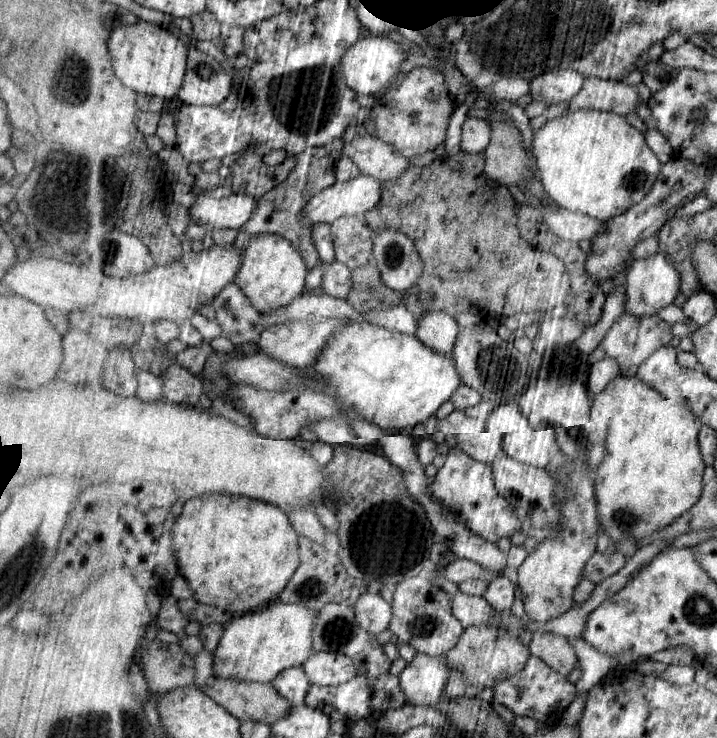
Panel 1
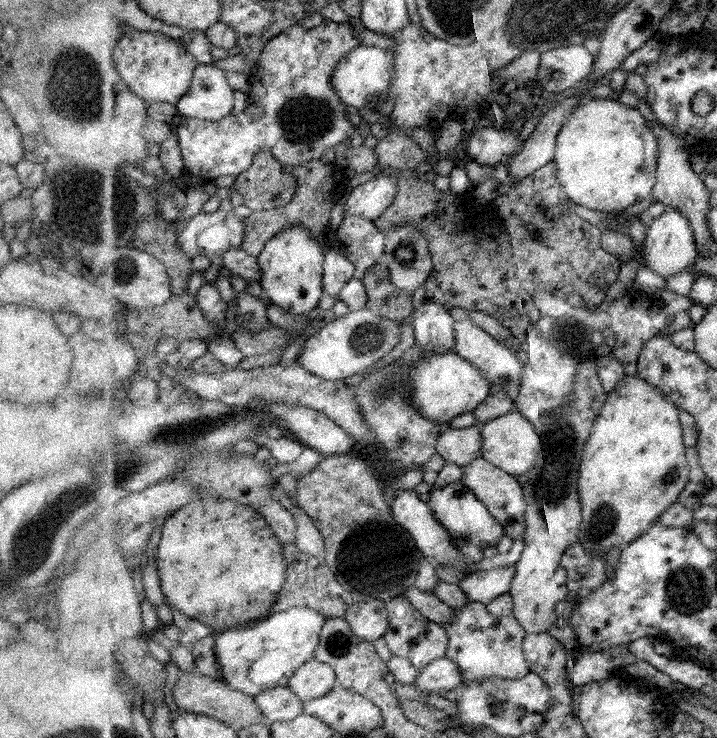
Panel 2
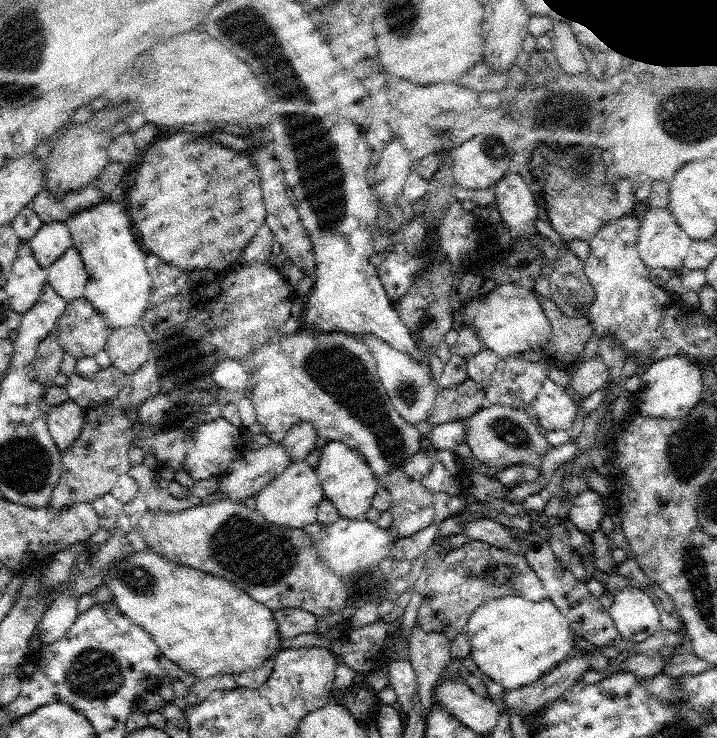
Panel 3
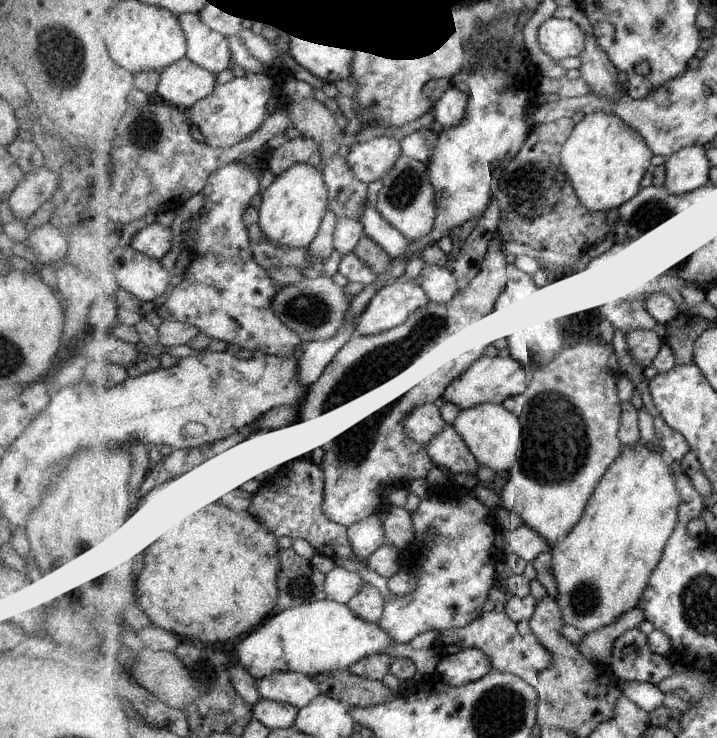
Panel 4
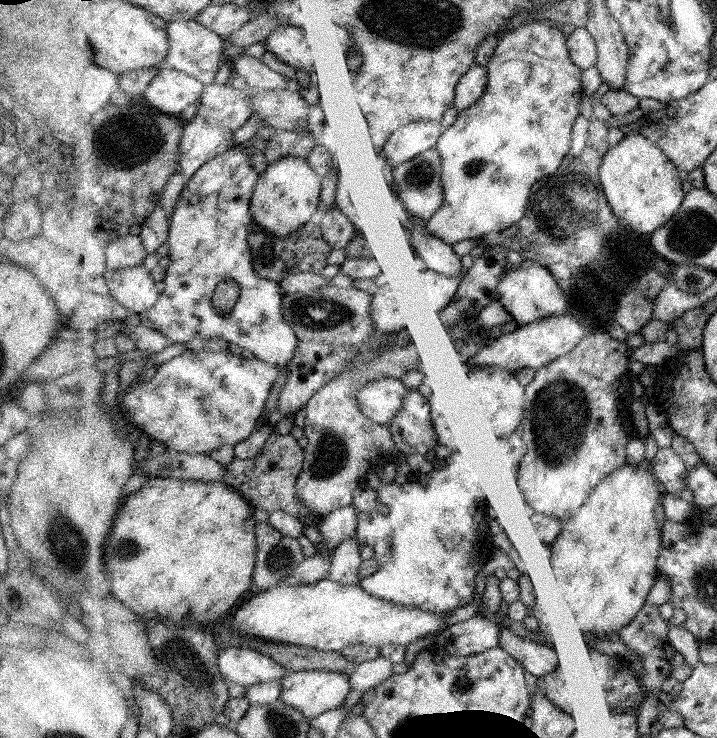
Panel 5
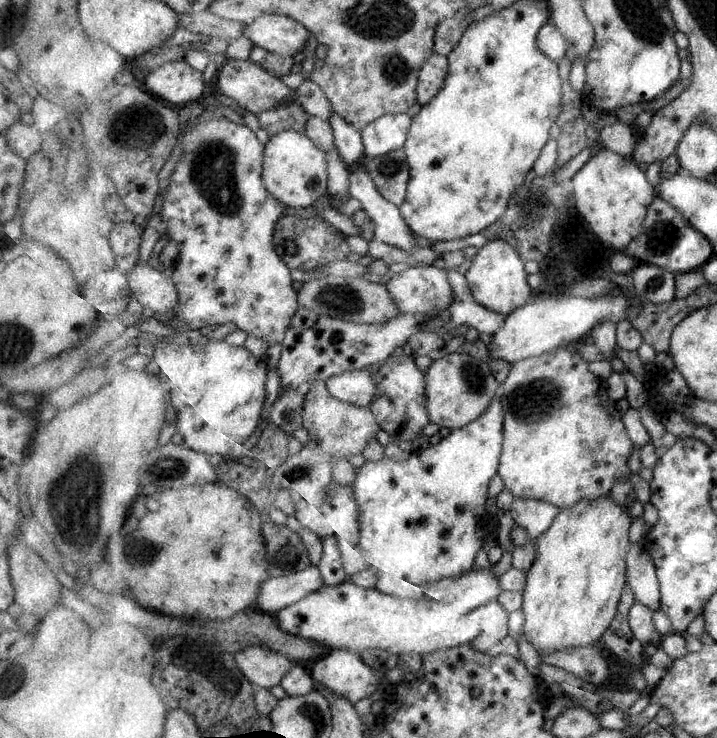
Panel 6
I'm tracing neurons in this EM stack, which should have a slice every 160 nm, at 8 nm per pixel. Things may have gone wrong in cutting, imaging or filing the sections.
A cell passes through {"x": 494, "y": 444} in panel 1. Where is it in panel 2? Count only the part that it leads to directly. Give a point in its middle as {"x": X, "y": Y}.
{"x": 461, "y": 447}

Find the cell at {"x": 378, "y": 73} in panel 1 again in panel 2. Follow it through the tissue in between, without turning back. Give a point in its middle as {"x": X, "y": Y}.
{"x": 363, "y": 80}

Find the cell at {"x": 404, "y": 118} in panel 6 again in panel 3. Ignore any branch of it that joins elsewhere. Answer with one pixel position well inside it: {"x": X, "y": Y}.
{"x": 554, "y": 411}

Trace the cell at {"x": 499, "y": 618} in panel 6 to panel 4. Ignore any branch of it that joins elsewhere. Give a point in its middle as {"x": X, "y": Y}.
{"x": 461, "y": 669}

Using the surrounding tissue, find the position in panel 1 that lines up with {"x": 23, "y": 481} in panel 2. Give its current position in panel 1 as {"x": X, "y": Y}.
{"x": 30, "y": 465}

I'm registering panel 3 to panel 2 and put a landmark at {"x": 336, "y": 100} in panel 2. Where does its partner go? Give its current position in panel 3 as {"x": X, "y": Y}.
{"x": 644, "y": 375}

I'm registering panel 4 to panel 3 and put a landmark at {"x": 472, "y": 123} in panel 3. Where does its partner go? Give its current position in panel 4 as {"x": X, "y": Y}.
{"x": 97, "y": 283}

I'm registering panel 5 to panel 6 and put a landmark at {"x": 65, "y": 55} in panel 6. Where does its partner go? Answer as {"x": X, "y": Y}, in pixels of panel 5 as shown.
{"x": 51, "y": 71}

